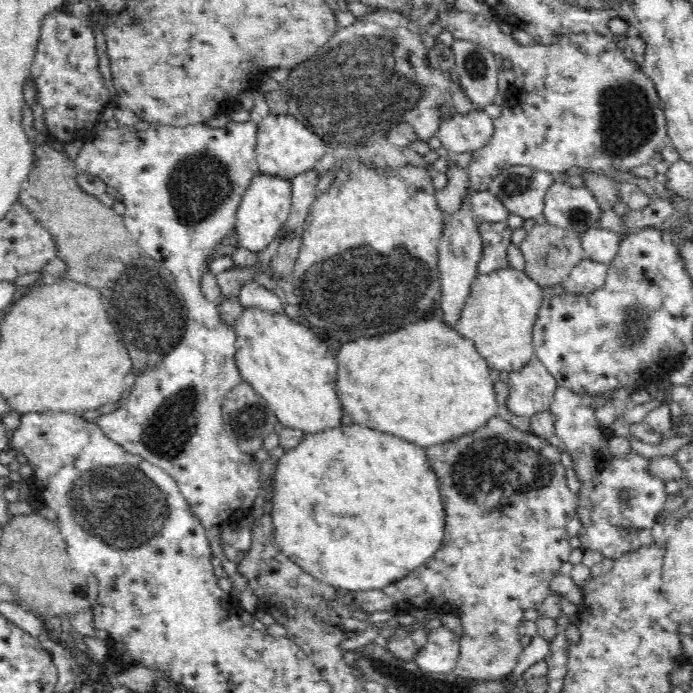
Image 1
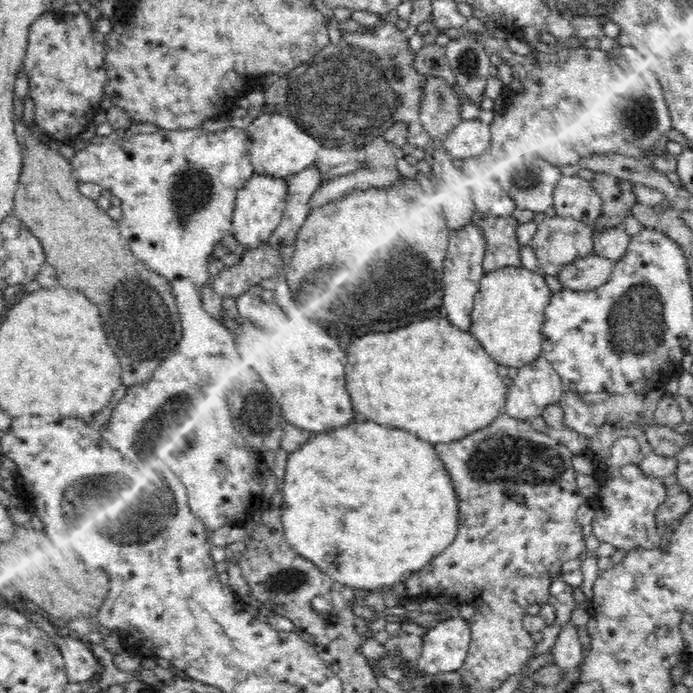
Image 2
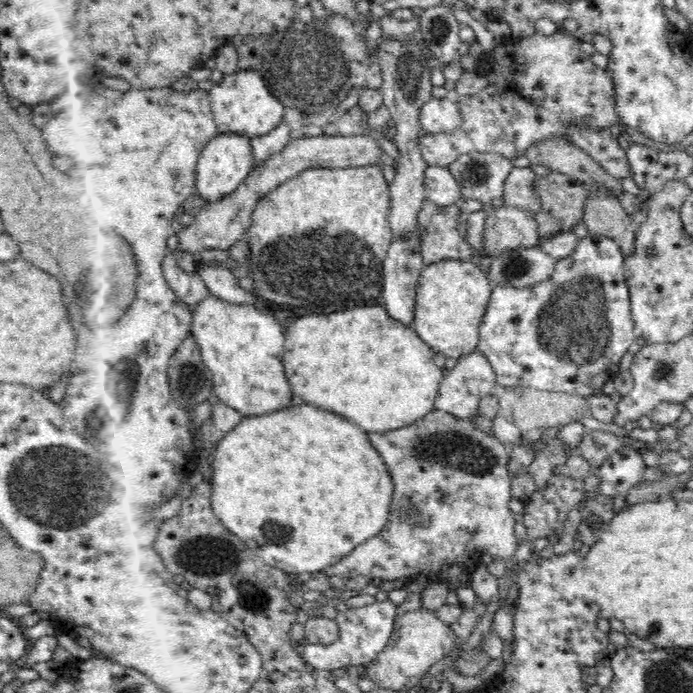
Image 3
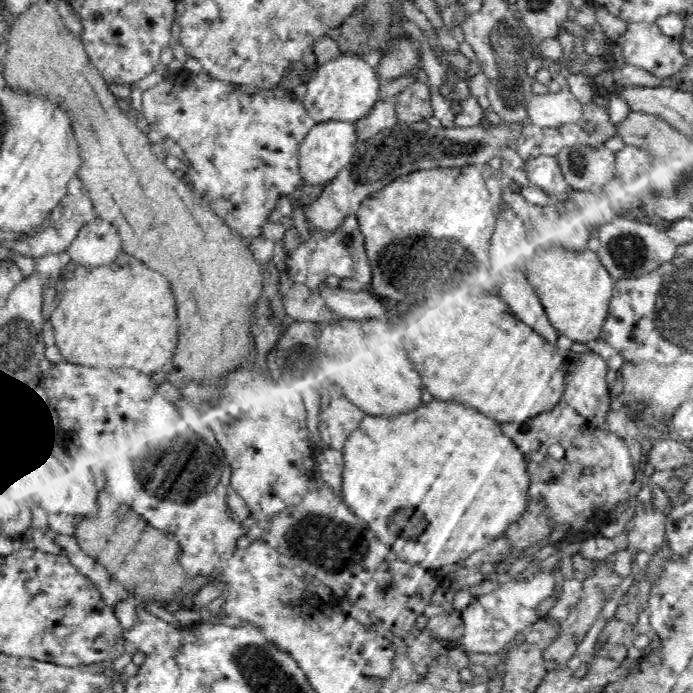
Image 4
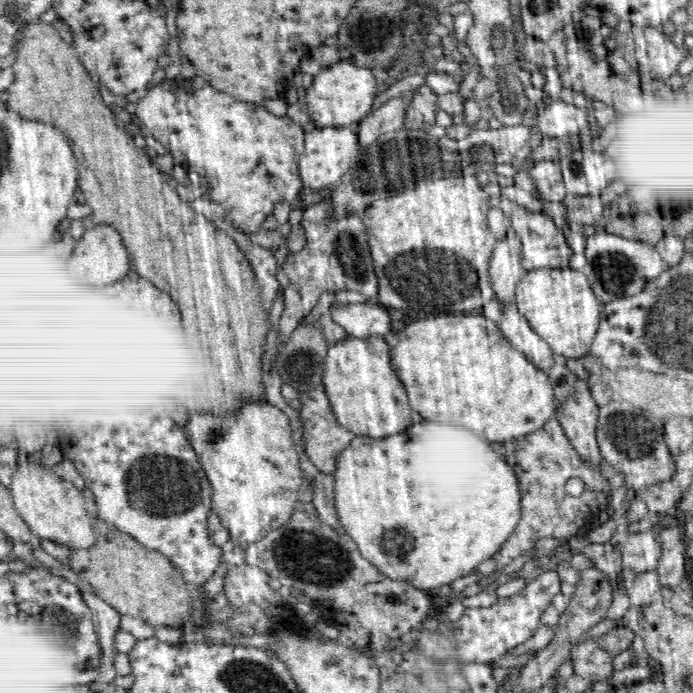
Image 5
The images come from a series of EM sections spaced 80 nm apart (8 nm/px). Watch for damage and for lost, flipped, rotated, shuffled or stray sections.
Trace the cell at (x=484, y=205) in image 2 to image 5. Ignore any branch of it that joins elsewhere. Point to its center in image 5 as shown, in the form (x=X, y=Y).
(x=548, y=181)

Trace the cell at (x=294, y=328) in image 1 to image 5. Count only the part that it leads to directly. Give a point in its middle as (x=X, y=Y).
(x=364, y=392)

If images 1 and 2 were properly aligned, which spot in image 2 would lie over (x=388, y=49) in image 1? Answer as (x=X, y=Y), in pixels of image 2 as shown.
(x=381, y=55)

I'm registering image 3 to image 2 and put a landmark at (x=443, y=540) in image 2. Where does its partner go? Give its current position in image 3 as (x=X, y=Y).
(x=369, y=525)

